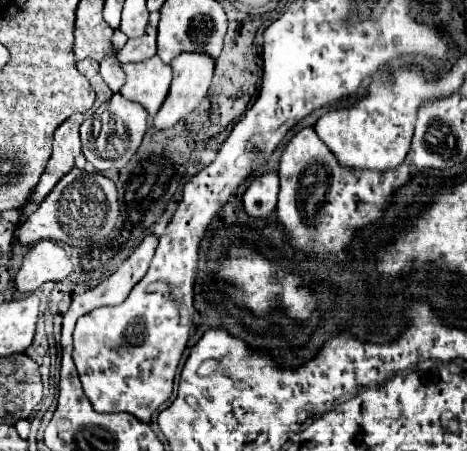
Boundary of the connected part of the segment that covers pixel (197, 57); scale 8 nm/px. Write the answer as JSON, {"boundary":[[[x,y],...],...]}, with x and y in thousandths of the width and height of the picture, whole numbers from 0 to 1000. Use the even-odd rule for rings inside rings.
{"boundary":[[[394,113],[381,126],[373,126],[364,144],[373,153],[373,175],[368,175],[355,224],[347,228],[343,246],[325,264],[330,282],[338,282],[338,286],[360,286],[373,273],[390,268],[407,246],[415,246],[428,233],[428,224],[441,215],[441,202],[445,202],[454,166],[458,166],[458,131],[437,113],[411,113],[411,118]]]}

